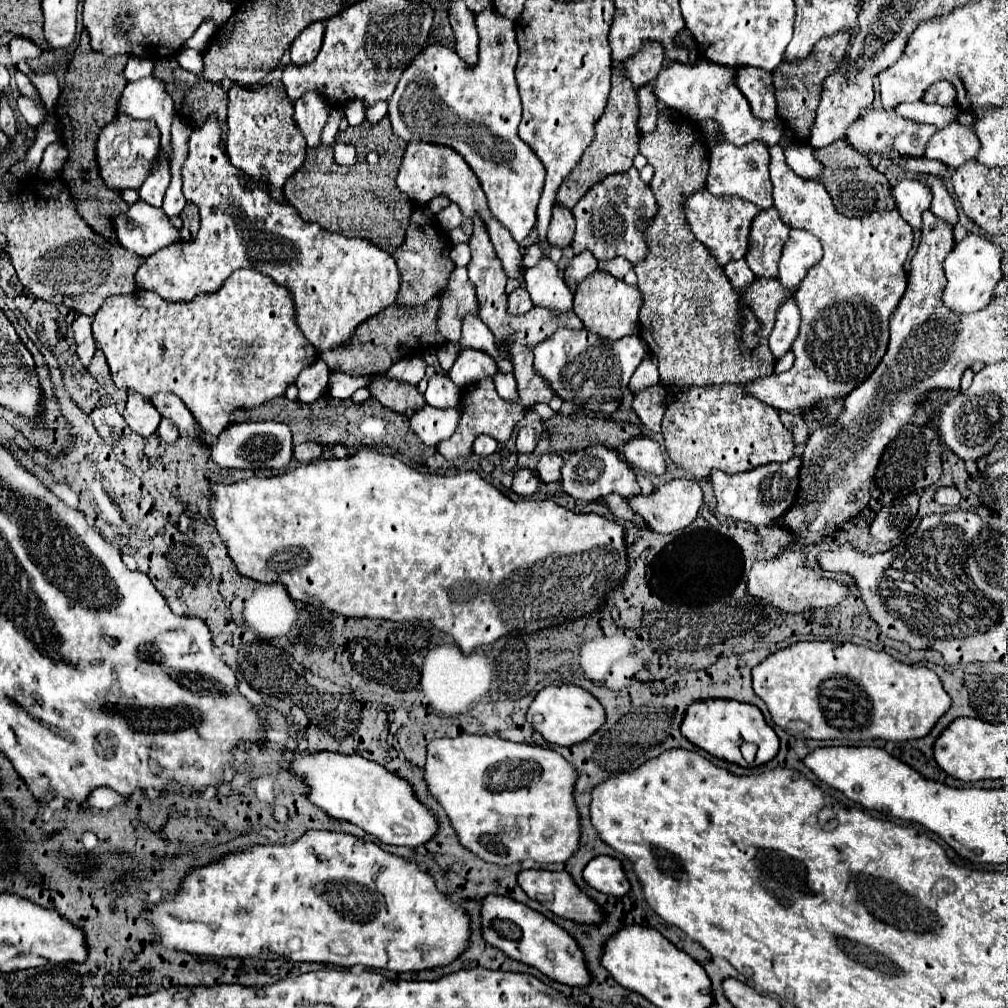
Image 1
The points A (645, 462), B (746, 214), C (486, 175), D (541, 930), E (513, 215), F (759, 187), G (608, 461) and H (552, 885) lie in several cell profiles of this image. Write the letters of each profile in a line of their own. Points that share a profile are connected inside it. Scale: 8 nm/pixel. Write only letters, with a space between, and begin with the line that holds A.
A
B
C E
D
F
G
H

